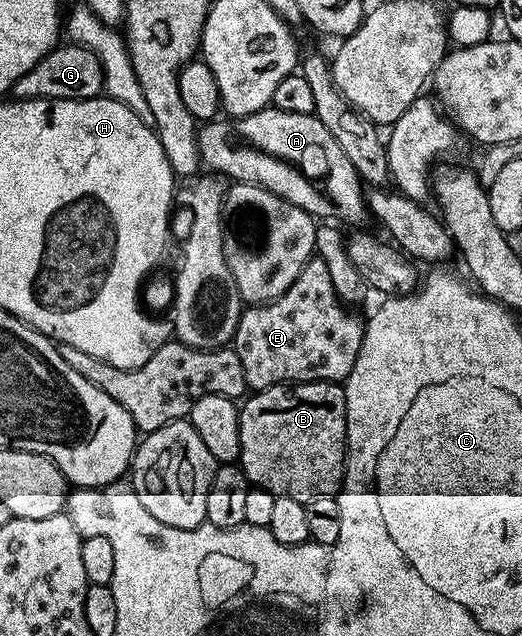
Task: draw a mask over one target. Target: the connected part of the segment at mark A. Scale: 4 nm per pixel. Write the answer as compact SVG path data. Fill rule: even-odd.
M273 106L261 108L256 114L248 114L247 116L240 116L237 118L215 118L209 122L203 123L198 130L198 158L203 165L206 164L211 173L221 174L223 177L229 178L231 181L239 184L255 184L261 188L267 188L272 194L276 194L280 198L284 198L288 203L295 204L297 208L304 209L305 212L310 213L315 218L321 216L335 216L343 225L354 224L350 226L362 226L365 220L368 220L368 196L364 189L364 181L359 176L358 171L352 166L352 162L348 162L348 154L344 154L344 150L340 150L340 146L336 142L336 138L332 138L332 134L327 128L321 124L318 117L308 114L292 114L285 112Z

